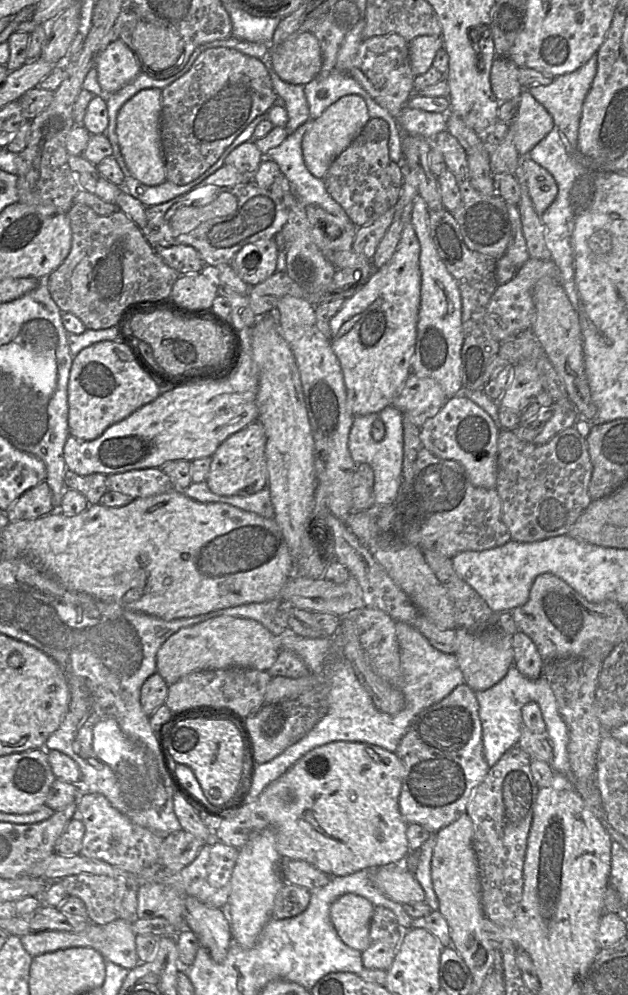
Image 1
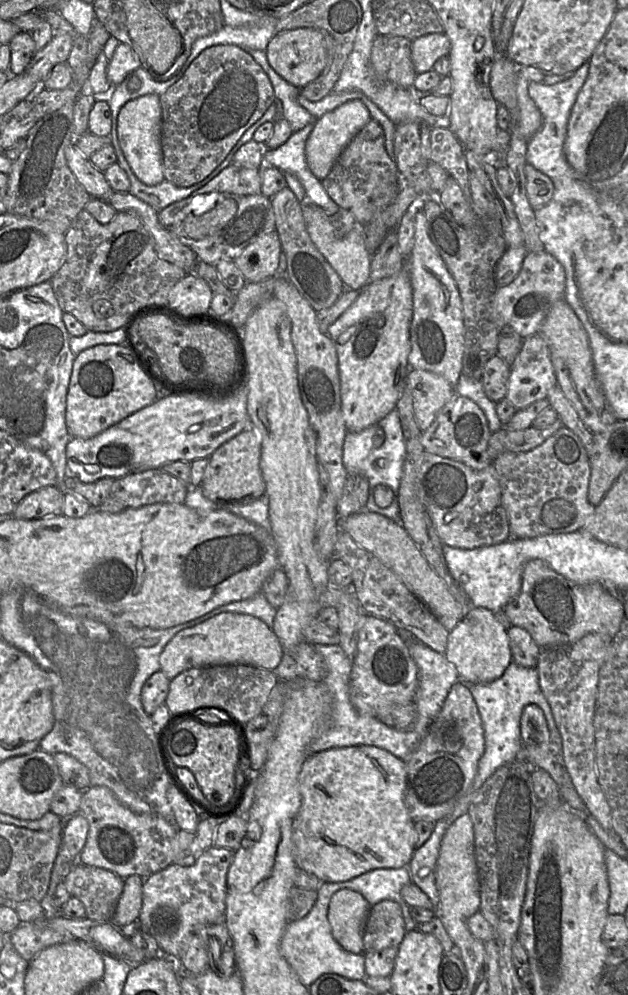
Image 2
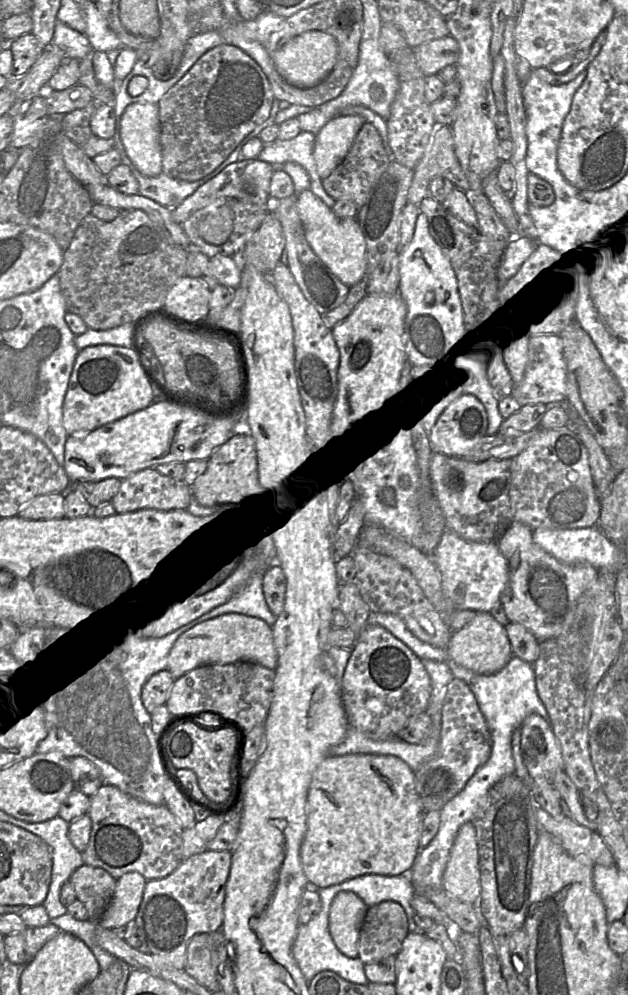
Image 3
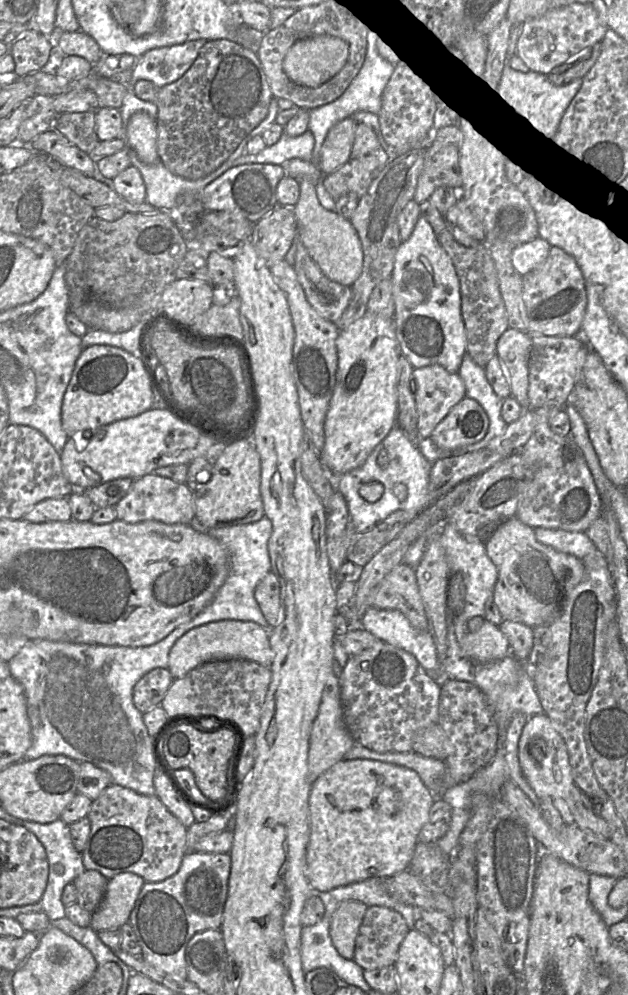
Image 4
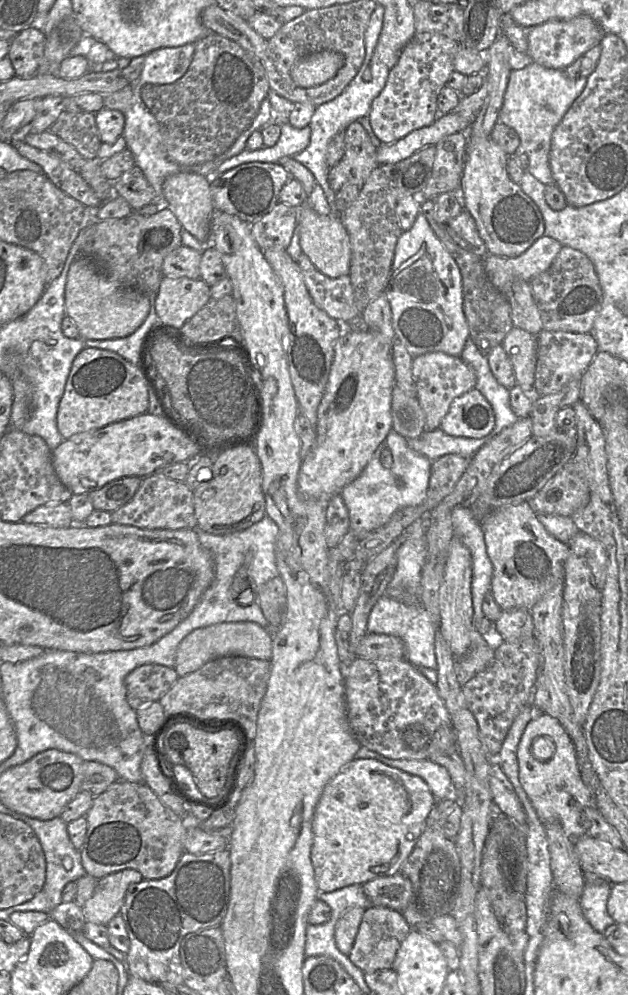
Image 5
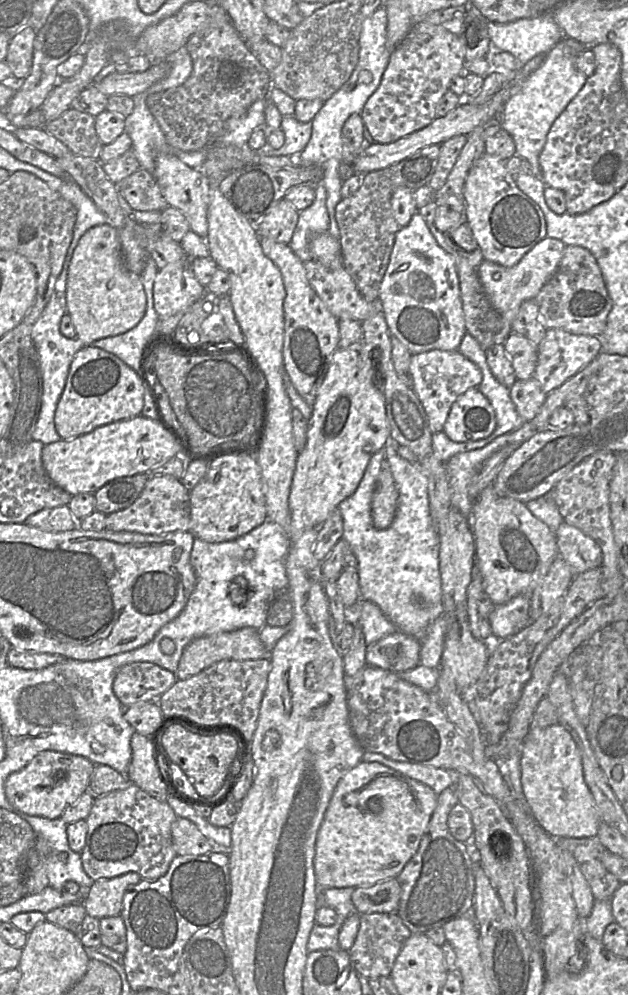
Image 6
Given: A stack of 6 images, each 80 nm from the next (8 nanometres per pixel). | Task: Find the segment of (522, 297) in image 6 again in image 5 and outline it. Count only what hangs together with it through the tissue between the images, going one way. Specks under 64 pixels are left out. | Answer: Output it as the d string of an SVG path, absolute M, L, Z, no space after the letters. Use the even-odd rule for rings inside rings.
M543 235L526 251L514 258L503 258L487 253L483 258L485 272L492 285L502 294L510 292L512 283L521 279L530 282L546 271L558 255L562 244Z

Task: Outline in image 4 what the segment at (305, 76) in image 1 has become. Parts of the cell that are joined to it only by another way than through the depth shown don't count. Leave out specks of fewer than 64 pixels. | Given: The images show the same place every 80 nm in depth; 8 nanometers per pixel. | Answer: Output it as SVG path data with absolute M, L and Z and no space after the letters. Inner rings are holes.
M331 35L296 41L283 60L285 74L296 84L318 87L334 77L346 64L348 45Z

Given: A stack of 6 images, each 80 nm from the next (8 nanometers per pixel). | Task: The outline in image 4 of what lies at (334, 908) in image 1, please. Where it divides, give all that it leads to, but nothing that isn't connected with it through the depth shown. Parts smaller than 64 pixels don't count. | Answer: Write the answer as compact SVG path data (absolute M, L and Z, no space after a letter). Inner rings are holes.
M344 901L332 916L330 937L333 946L343 958L354 958L356 937L367 908L359 901Z

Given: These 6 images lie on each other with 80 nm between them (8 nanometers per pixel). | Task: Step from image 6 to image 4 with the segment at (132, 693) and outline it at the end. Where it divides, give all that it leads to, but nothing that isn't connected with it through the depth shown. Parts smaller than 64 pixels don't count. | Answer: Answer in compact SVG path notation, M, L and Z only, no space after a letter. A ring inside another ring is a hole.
M155 668L149 671L134 687L133 700L136 708L145 714L161 706L174 680L168 668Z

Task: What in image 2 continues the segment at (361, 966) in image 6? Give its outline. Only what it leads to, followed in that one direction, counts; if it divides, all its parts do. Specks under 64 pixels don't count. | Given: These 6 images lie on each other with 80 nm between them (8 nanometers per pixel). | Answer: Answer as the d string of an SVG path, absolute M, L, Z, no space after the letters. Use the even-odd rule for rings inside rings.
M383 900L373 905L369 911L363 936L364 954L398 947L406 933L398 903Z

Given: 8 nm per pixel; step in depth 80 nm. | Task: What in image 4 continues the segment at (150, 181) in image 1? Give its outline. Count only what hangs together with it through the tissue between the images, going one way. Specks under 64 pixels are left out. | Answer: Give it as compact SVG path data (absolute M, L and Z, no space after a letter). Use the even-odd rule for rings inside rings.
M146 112L134 113L127 126L129 146L145 164L156 164L160 161L157 150L156 120Z

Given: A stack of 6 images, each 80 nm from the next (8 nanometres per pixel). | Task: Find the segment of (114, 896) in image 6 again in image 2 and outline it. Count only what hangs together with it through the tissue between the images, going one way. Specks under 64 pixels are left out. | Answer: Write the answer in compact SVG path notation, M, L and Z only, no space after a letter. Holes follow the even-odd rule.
M133 875L124 879L123 892L119 898L111 923L122 928L124 925L137 921L142 907L144 879Z

